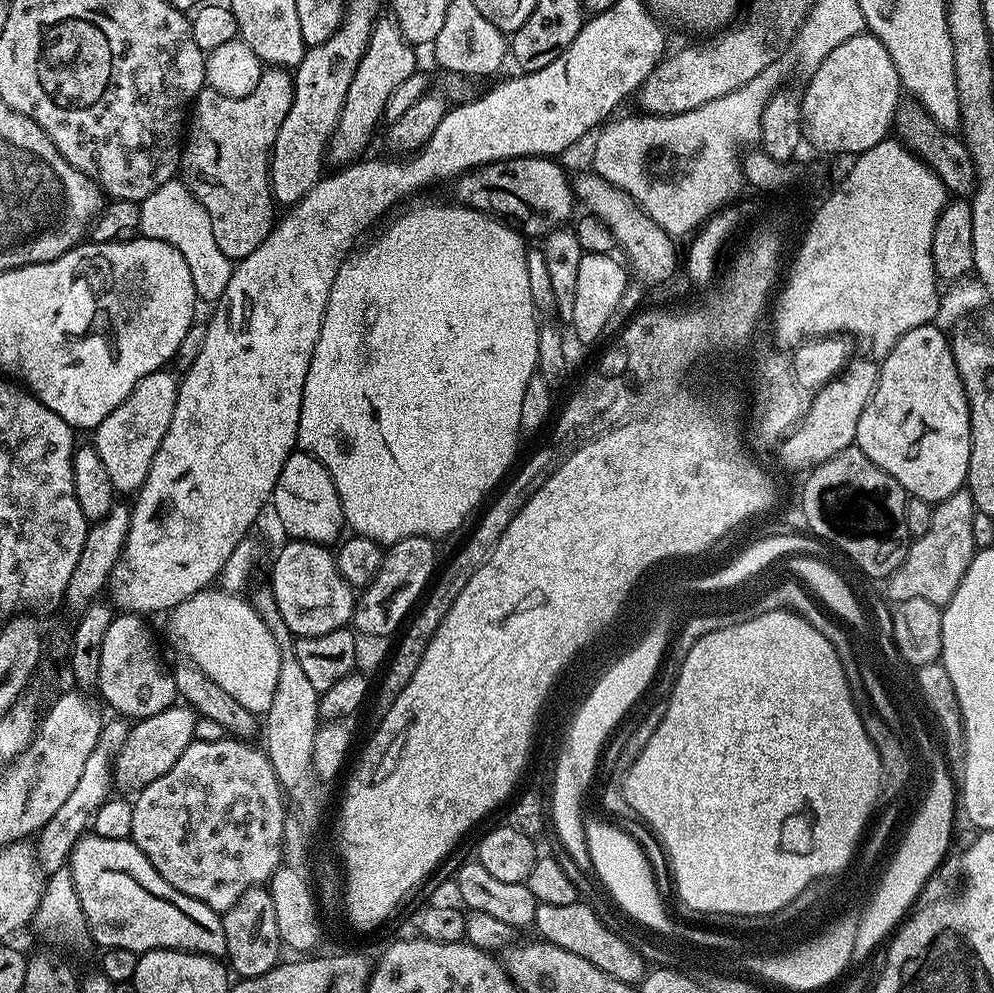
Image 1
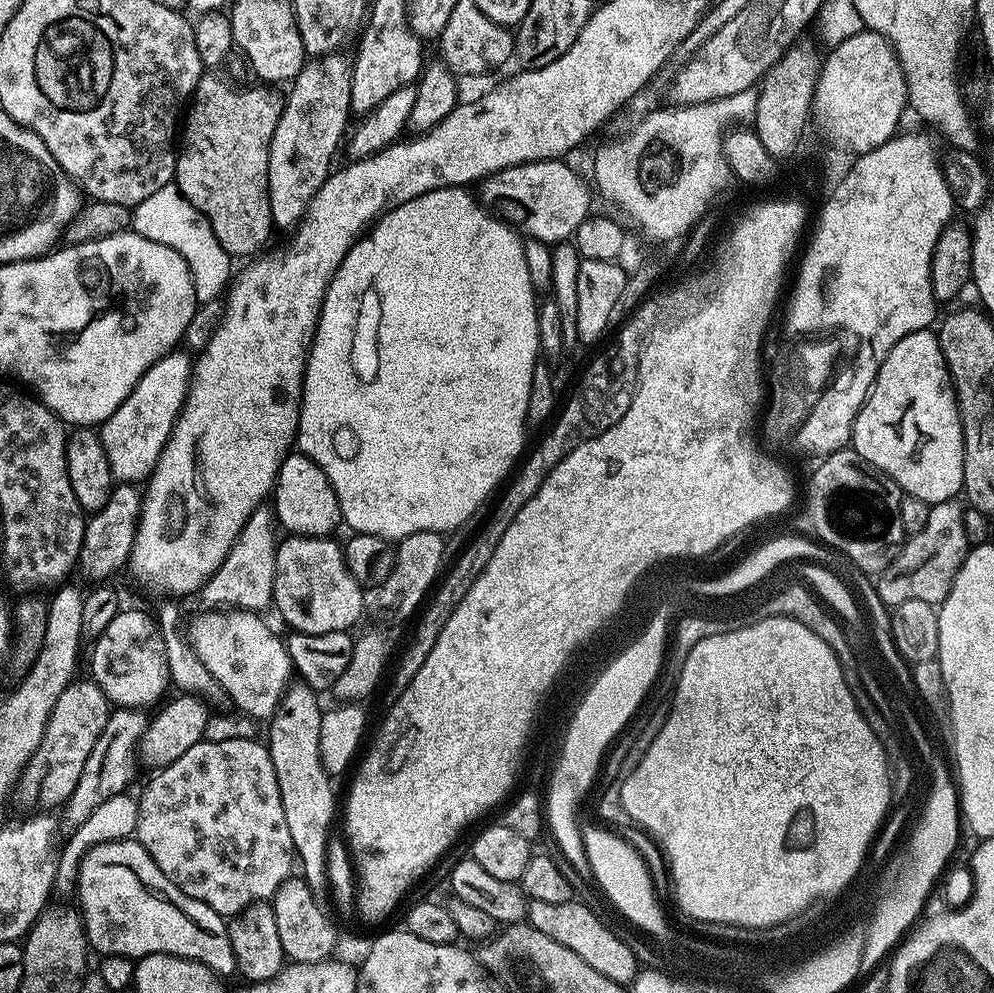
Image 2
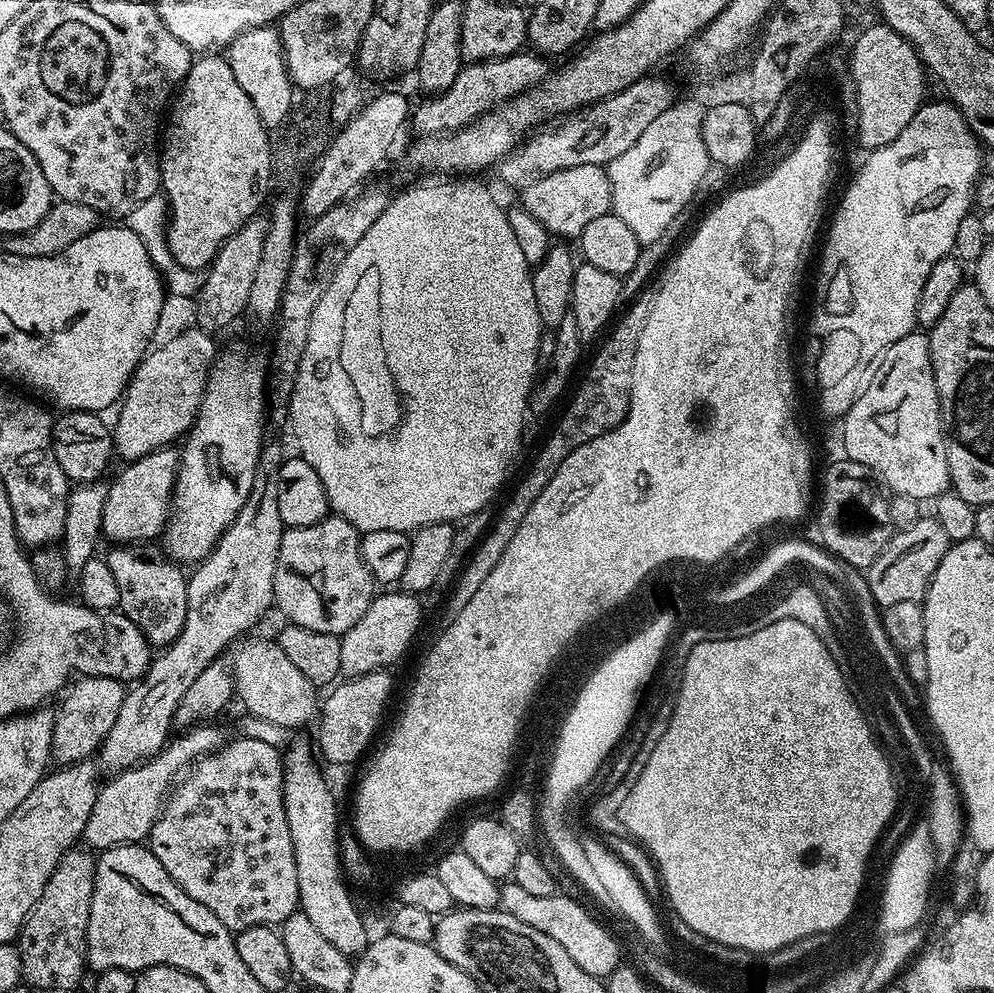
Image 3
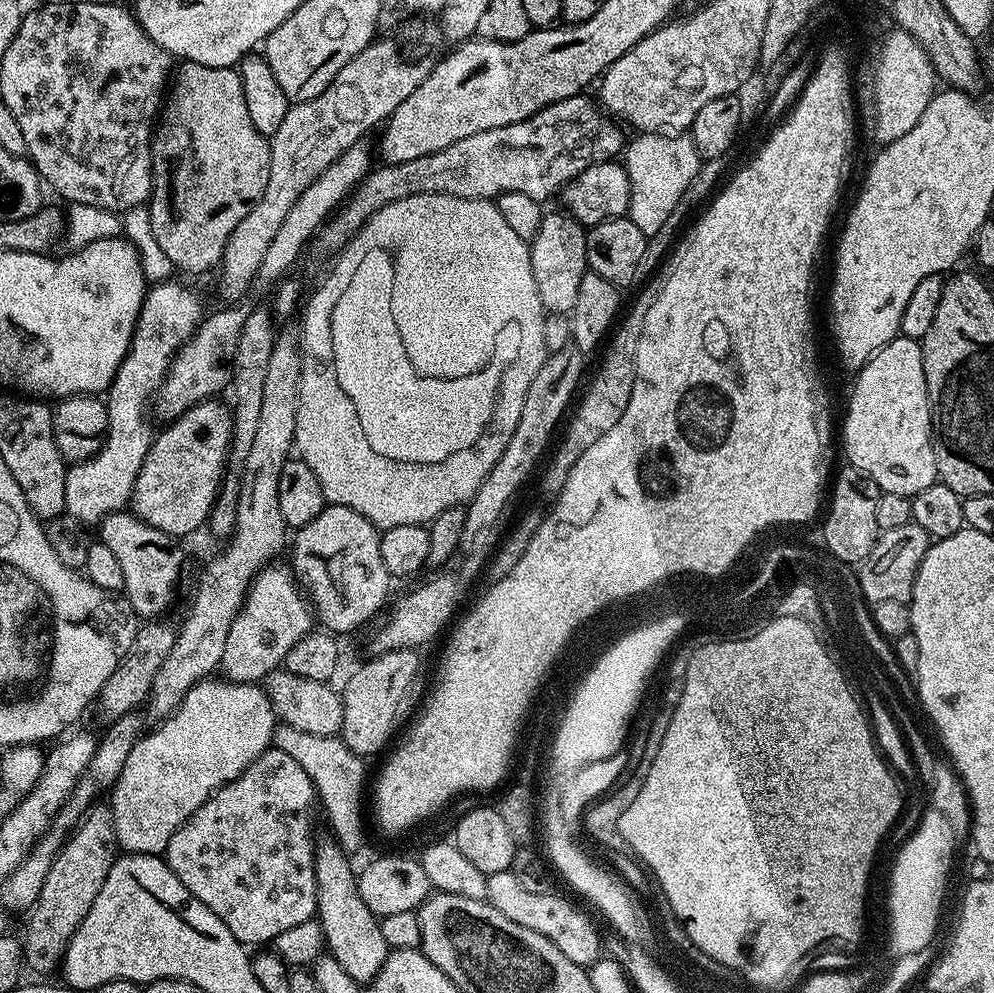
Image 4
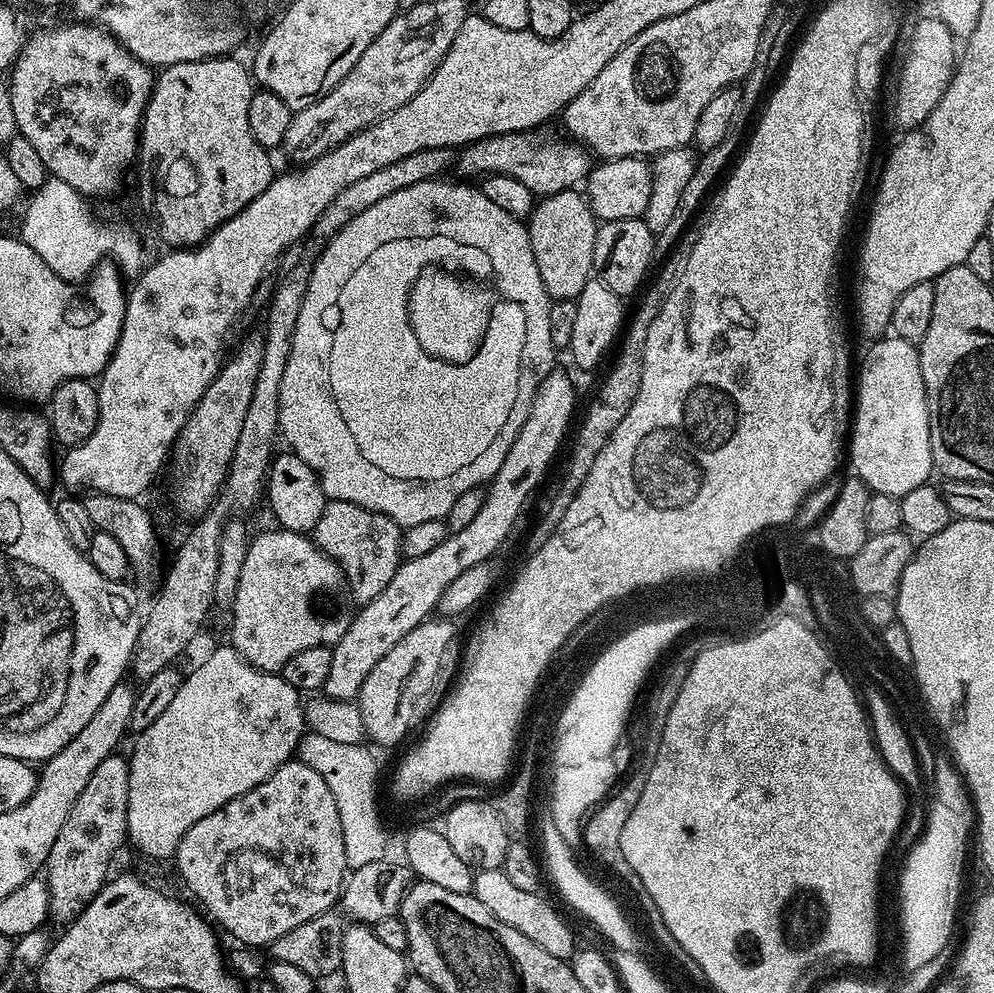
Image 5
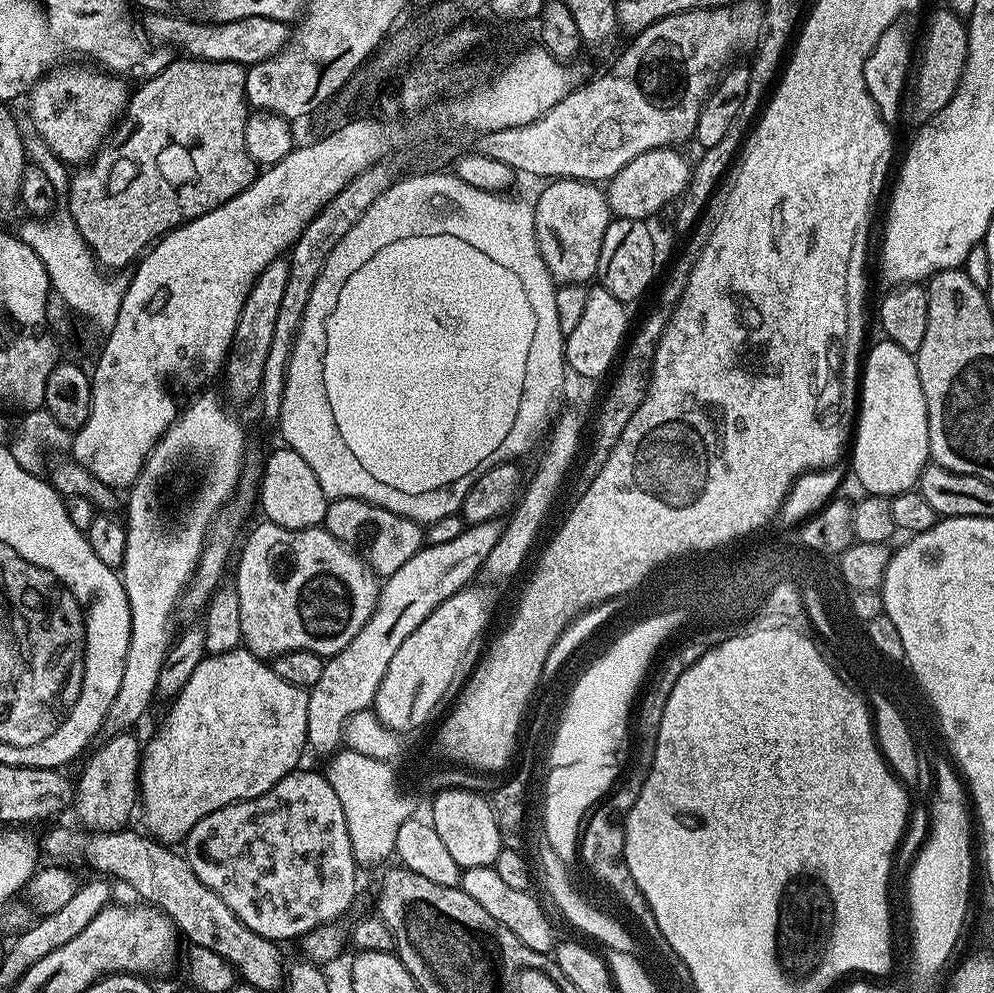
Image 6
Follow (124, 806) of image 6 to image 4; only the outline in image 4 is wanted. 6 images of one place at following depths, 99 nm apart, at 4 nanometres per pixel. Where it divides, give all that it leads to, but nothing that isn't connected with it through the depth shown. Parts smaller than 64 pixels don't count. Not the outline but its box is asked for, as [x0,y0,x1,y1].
[22,802,117,972]

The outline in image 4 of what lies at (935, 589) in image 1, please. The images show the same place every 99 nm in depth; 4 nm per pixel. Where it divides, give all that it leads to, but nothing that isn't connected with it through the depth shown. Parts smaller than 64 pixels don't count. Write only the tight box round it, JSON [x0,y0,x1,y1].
[858,524,930,605]

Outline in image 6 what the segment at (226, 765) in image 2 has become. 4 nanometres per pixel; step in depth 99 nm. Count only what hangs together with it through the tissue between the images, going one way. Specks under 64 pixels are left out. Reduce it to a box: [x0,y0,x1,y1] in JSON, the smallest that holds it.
[182,771,358,942]

